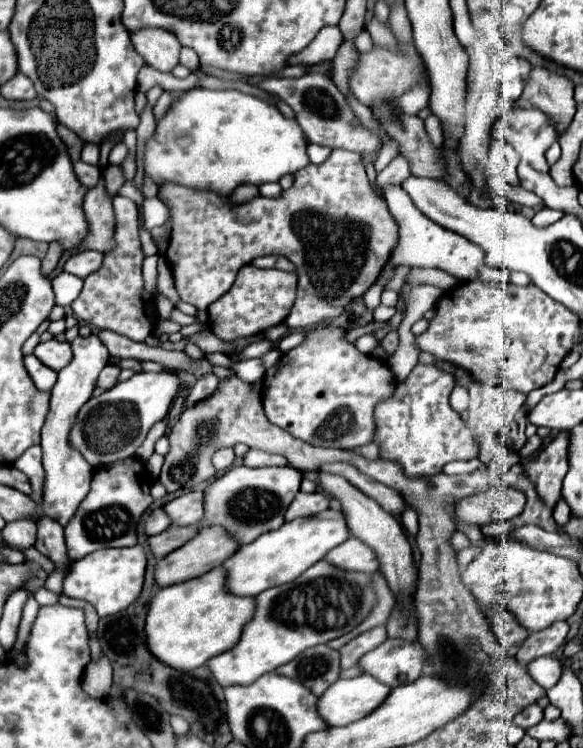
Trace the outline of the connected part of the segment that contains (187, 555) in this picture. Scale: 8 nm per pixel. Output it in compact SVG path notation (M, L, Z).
M211 525L207 529L199 529L199 533L189 543L185 543L181 549L175 549L167 557L159 559L159 563L155 567L155 581L159 587L167 587L167 585L175 585L175 583L181 583L185 579L193 579L197 575L203 575L209 569L219 567L239 547L241 545L237 545L237 541L233 541L229 537L229 533L225 533L225 529L217 529L217 525Z

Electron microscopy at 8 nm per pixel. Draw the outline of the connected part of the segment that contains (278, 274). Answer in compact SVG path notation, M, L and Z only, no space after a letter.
M245 265L239 269L233 287L215 303L209 305L207 325L211 323L211 331L225 343L263 333L267 327L273 327L285 321L295 301L295 289L297 289L295 273Z

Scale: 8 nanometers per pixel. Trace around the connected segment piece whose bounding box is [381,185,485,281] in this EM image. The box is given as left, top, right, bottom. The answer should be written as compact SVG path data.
M387 185L383 191L383 199L389 205L391 215L397 219L399 223L399 245L397 251L391 257L391 267L397 269L401 265L407 267L437 267L443 269L451 275L455 275L457 279L463 281L481 281L479 277L479 265L483 263L483 253L477 245L473 245L471 241L467 241L465 237L443 229L441 225L433 223L429 217L425 217L411 201L411 197L399 187L399 185Z

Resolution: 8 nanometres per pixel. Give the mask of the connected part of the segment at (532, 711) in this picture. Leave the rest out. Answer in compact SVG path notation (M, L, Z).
M533 703L533 705L527 705L517 717L515 717L515 725L521 727L521 729L529 729L533 725L537 725L537 721L543 721L543 709Z

